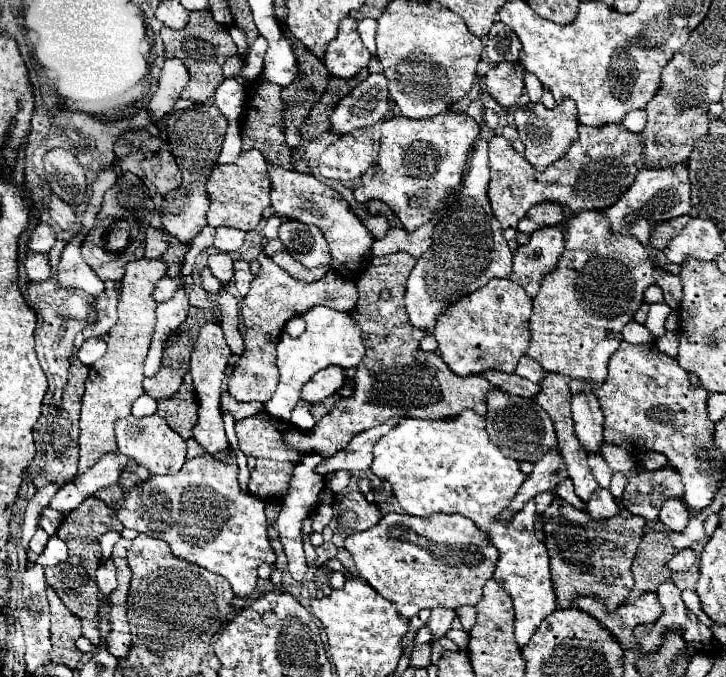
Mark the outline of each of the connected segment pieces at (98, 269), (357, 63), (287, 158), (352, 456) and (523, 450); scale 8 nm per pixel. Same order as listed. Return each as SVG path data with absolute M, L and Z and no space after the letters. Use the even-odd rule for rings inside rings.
M123 172L115 186L109 188L103 196L101 210L89 234L83 240L81 254L85 262L95 270L95 274L105 280L119 282L123 278L125 266L131 260L141 260L145 252L145 230L149 228L153 216L153 200L149 196L143 180L131 172Z
M345 16L339 24L339 32L335 40L331 40L331 44L325 50L323 64L327 66L331 76L351 78L359 70L367 68L369 60L371 54L359 38L357 20L353 16Z
M261 76L247 84L247 102L243 108L243 118L241 118L241 136L243 136L243 150L257 148L271 164L283 166L283 168L293 168L291 164L291 150L287 150L285 140L281 138L283 134L283 122L281 122L281 112L283 112L283 102L281 102L281 86L265 82Z
M391 418L391 420L387 420L387 422L381 424L381 426L375 426L375 428L371 428L371 430L361 432L359 436L355 436L355 438L349 442L349 446L347 446L345 450L341 450L341 452L337 452L335 456L323 460L323 462L315 468L315 472L319 472L321 476L327 478L329 474L333 474L333 472L337 472L337 470L347 470L347 472L367 470L367 468L371 466L371 462L373 462L373 446L375 446L375 442L377 442L385 432L393 430L393 428L397 426L397 422L399 422L399 418Z
M489 390L487 394L487 432L491 442L507 456L515 460L527 460L535 462L539 456L549 452L551 448L557 446L555 438L555 428L547 412L531 398L521 398L521 396L511 396L503 390Z

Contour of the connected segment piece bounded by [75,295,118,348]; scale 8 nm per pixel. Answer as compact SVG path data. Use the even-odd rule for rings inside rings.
M102 295L101 298L93 298L93 308L95 308L95 322L87 324L77 336L75 336L75 346L79 348L83 340L87 338L101 338L103 334L109 332L109 328L115 324L118 318L118 300L115 297Z

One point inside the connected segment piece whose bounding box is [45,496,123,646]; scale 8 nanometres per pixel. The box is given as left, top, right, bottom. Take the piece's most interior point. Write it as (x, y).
(74, 580)

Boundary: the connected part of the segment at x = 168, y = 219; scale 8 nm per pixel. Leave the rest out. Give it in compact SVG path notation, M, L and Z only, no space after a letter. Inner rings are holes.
M213 102L193 104L191 108L179 110L167 118L167 136L171 152L183 174L183 186L179 190L165 194L161 206L161 222L163 222L163 232L175 236L183 244L189 244L195 238L195 234L207 224L205 214L209 208L209 198L205 192L205 182L213 166L217 164L225 130L227 130L227 118Z

